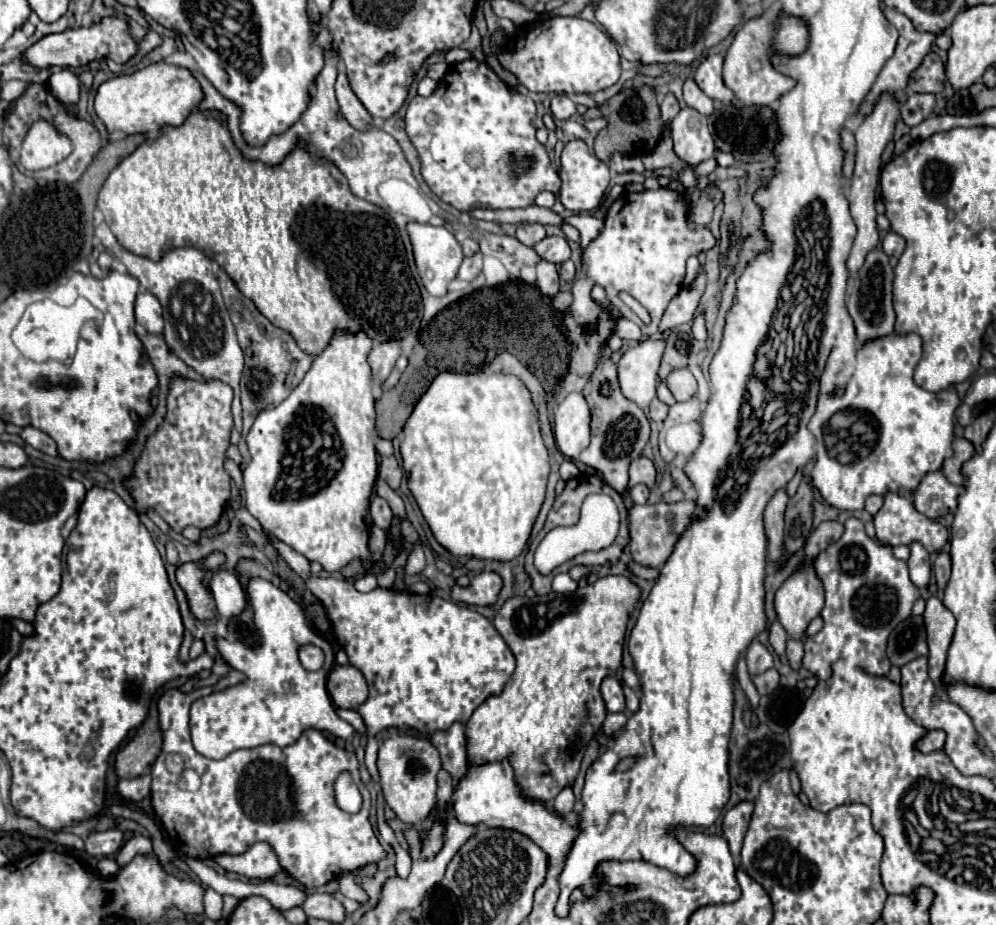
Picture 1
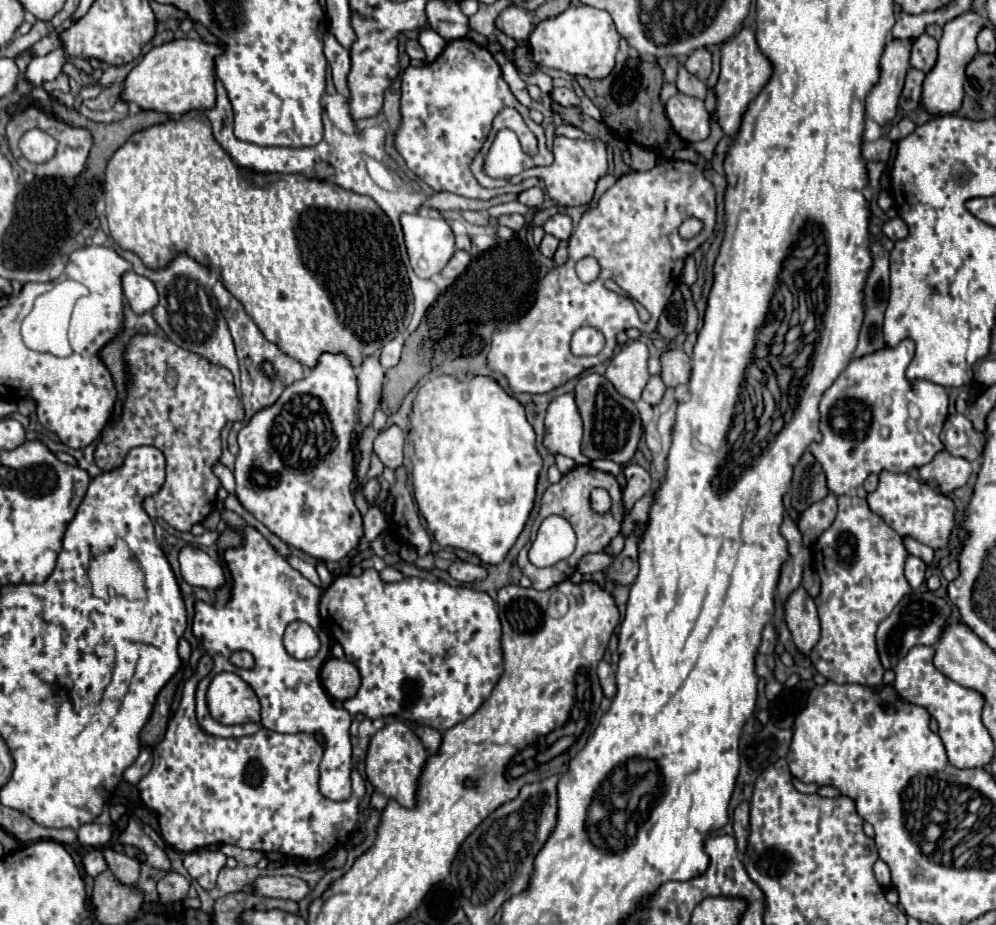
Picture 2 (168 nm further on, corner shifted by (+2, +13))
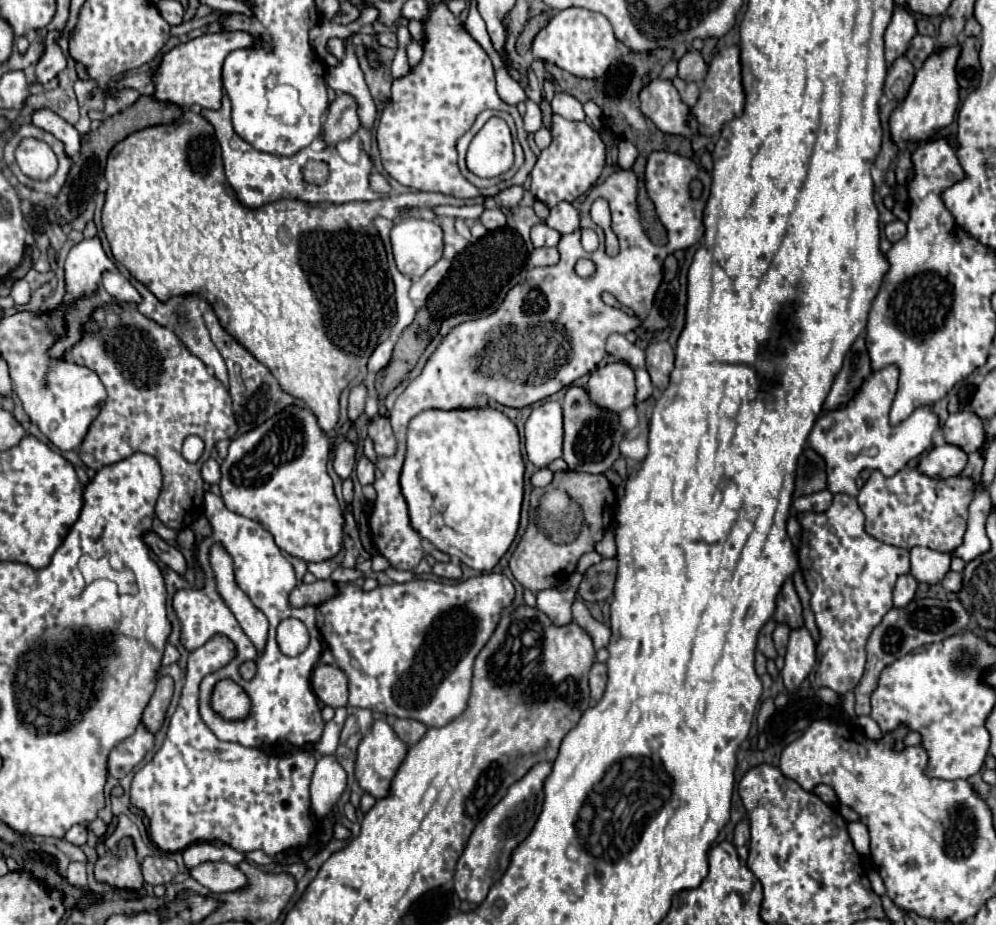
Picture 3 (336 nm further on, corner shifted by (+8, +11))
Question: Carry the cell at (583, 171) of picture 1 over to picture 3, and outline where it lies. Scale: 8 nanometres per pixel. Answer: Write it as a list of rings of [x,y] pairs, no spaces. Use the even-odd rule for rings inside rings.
[[[554,115],[552,117],[552,141],[550,145],[538,155],[538,161],[530,173],[532,195],[546,203],[548,207],[558,205],[560,201],[576,201],[580,195],[584,195],[602,175],[604,159],[606,159],[606,147],[598,135],[588,123],[574,123],[566,121],[564,117]]]

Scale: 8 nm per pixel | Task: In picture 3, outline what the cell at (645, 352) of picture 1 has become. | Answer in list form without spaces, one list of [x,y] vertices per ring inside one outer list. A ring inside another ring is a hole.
[[[614,361],[598,367],[590,381],[586,383],[586,393],[590,393],[590,401],[600,409],[610,409],[612,413],[620,413],[636,403],[636,385],[634,371],[628,363]]]

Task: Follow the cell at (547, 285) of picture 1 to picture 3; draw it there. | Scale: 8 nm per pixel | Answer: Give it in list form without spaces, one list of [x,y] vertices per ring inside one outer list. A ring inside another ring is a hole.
[[[536,223],[532,227],[532,243],[534,247],[552,247],[558,245],[560,233],[556,229],[550,229],[546,223]]]

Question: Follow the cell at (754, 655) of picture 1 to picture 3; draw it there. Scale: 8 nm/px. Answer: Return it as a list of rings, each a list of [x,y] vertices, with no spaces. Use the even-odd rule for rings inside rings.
[[[770,619],[770,621],[762,627],[762,631],[760,631],[760,635],[758,635],[758,651],[760,651],[766,659],[774,659],[774,657],[776,657],[776,649],[774,649],[774,641],[772,641],[772,631],[774,631],[774,627],[776,627],[776,621]]]

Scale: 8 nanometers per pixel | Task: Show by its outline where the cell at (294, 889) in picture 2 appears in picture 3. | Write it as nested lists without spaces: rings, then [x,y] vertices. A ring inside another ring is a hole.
[[[206,861],[188,871],[200,885],[208,887],[212,893],[228,893],[246,885],[246,875],[238,867],[222,861]]]

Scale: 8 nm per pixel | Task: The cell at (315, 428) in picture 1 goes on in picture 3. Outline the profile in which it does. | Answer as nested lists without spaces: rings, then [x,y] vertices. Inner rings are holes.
[[[290,405],[282,413],[262,423],[260,427],[236,437],[230,443],[228,457],[220,465],[222,473],[220,493],[224,505],[232,513],[258,521],[264,529],[268,529],[274,535],[276,545],[288,555],[300,557],[308,563],[326,561],[342,549],[344,541],[342,535],[344,517],[332,489],[332,479],[326,473],[326,459],[328,459],[328,437],[318,427],[312,411],[306,407],[300,409],[296,405]]]

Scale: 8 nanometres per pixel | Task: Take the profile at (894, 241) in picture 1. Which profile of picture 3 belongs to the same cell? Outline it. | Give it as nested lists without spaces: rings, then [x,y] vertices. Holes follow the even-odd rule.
[[[892,221],[892,223],[886,225],[884,233],[886,233],[886,237],[888,237],[890,243],[896,243],[896,241],[900,241],[900,239],[906,235],[906,223],[902,223],[902,221]]]

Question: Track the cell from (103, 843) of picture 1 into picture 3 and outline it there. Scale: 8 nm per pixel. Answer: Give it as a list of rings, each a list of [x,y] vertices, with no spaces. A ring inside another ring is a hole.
[[[74,825],[68,833],[66,833],[66,841],[72,843],[72,845],[84,845],[86,843],[86,837],[88,837],[88,829],[84,825]]]

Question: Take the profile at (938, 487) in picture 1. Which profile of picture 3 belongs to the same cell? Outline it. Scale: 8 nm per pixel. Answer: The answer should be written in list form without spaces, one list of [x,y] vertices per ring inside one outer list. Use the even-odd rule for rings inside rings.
[[[936,445],[932,451],[920,461],[918,469],[934,479],[946,479],[946,477],[956,477],[962,473],[962,469],[968,463],[968,455],[964,449],[958,449],[958,445]]]

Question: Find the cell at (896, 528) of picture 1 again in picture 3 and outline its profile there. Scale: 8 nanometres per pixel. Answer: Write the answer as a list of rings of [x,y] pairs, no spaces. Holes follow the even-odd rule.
[[[918,469],[898,471],[894,477],[884,477],[880,471],[872,471],[870,479],[858,493],[858,505],[866,515],[866,533],[874,539],[912,549],[916,545],[934,551],[950,553],[962,545],[968,521],[968,505],[974,497],[978,483],[972,477],[948,477],[930,479]]]

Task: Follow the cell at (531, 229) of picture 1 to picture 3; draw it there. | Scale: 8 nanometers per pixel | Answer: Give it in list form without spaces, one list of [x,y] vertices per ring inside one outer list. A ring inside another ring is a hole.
[[[486,209],[482,215],[480,215],[480,219],[478,219],[486,229],[500,229],[500,227],[504,227],[506,225],[506,215],[500,211],[500,209]]]

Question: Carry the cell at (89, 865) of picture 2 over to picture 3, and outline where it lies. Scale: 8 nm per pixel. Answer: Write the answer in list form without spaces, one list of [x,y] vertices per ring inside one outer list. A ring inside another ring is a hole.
[[[70,863],[70,867],[66,869],[66,881],[74,887],[86,887],[86,865]]]

